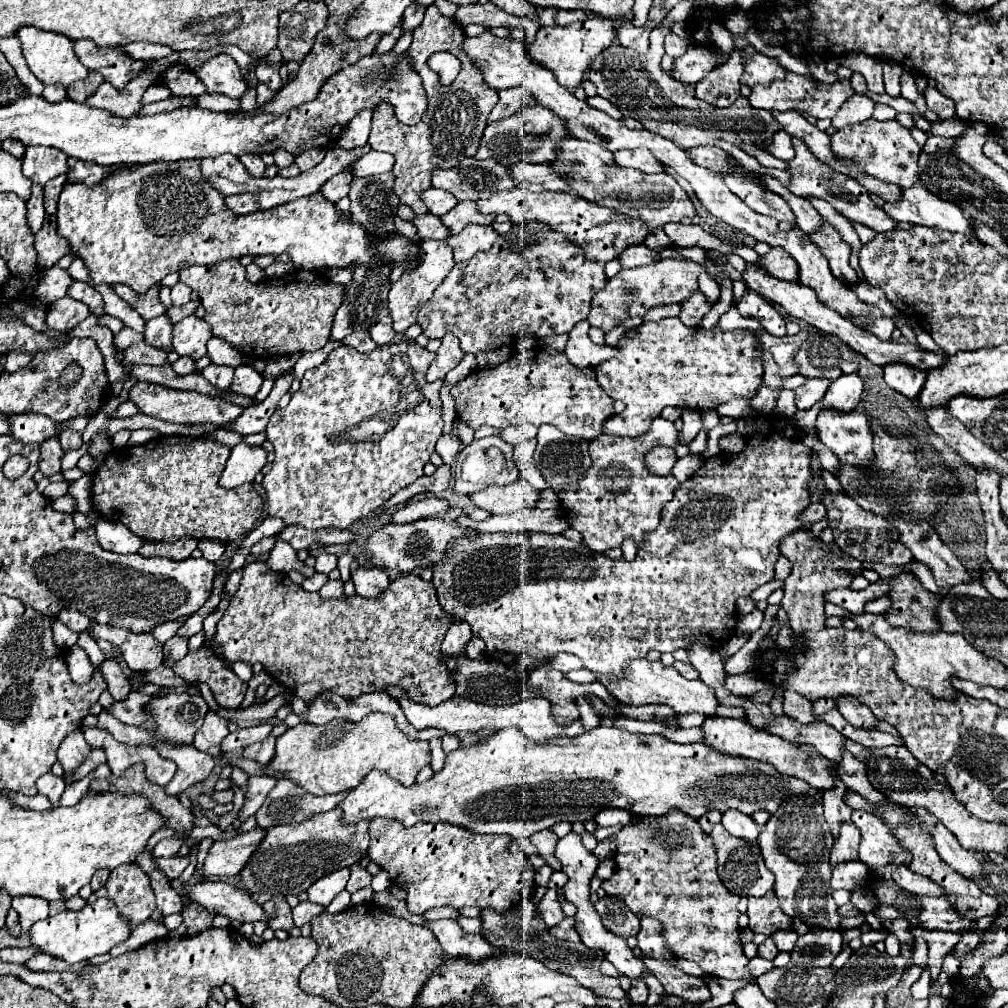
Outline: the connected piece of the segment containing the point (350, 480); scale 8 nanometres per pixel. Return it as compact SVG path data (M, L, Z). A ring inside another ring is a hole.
M396 341L386 347L376 347L372 353L360 353L352 347L342 345L342 347L334 349L322 365L308 369L300 383L300 389L292 395L290 403L284 409L278 409L270 417L270 423L266 427L268 441L274 445L274 451L276 451L272 469L264 475L264 481L262 481L262 487L266 489L266 513L270 517L284 519L288 525L302 525L306 529L324 529L324 527L348 529L358 519L368 517L368 513L372 513L380 505L384 505L384 501L388 501L388 497L392 497L400 489L414 483L422 475L424 465L430 461L430 455L434 453L436 441L440 439L442 427L444 427L442 401L438 397L438 389L440 389L442 381L434 381L434 383L426 381L426 369L430 367L432 361L434 361L434 353L430 353L426 347L420 347L414 341Z

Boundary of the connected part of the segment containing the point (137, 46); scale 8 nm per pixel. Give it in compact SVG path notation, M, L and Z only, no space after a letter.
M142 41L122 46L121 51L135 60L158 60L174 53L174 50L166 45L151 44Z

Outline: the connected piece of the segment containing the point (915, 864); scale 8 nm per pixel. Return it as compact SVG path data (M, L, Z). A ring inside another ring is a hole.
M892 829L892 833L896 833L896 837L900 837L900 841L904 841L904 847L908 847L908 851L912 853L912 863L908 865L910 871L914 871L922 877L928 877L938 887L942 887L944 897L950 901L954 911L962 913L966 919L980 919L980 917L986 917L986 915L992 915L998 911L998 901L992 895L984 893L974 881L966 879L964 875L960 875L952 867L948 867L944 861L940 861L940 855L936 853L936 849L932 849L932 841L928 841L928 837L924 837L924 833L916 833L916 829Z

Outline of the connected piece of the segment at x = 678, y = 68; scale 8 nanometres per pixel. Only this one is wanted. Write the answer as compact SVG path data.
M690 45L682 57L674 59L672 79L680 83L696 85L710 71L712 71L712 53L708 53L708 47Z

